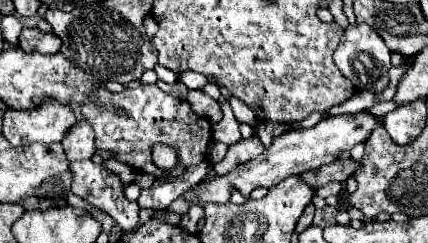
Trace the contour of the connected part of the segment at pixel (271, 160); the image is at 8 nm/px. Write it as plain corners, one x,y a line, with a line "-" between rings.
357,111
357,113
349,113
349,115
337,115
337,117
329,117
319,121
315,127
311,129
295,129
289,133
283,133
279,137
273,139
273,145
269,149
263,151
263,155
259,155
257,159
235,167
235,171
231,171
229,175
211,179
211,181
203,181
199,187
183,193
185,199
191,199
197,205
205,205
205,203
227,203
229,195
231,195
231,187
237,187
241,193
251,193
255,187
275,187
279,181
303,173
303,171
311,171
311,169
319,169
321,165
333,163
343,151
353,149
357,143
365,143
371,135
371,131
381,123
381,117
369,113
369,111

